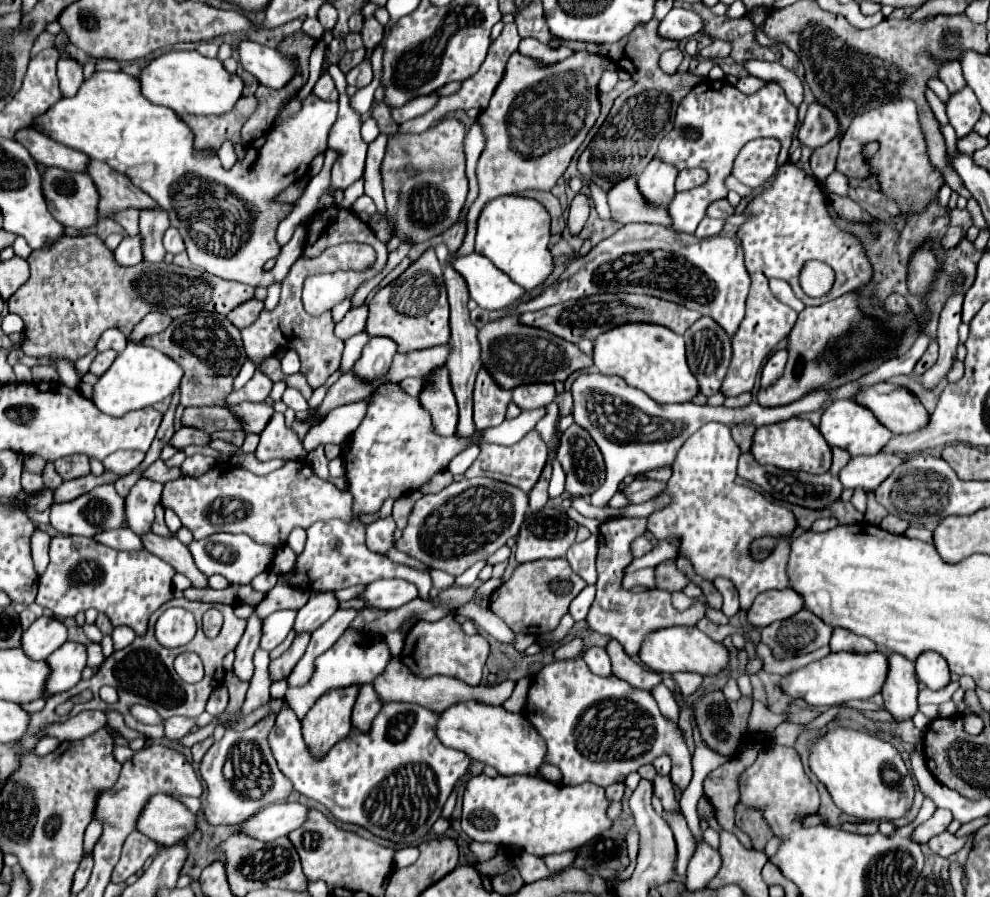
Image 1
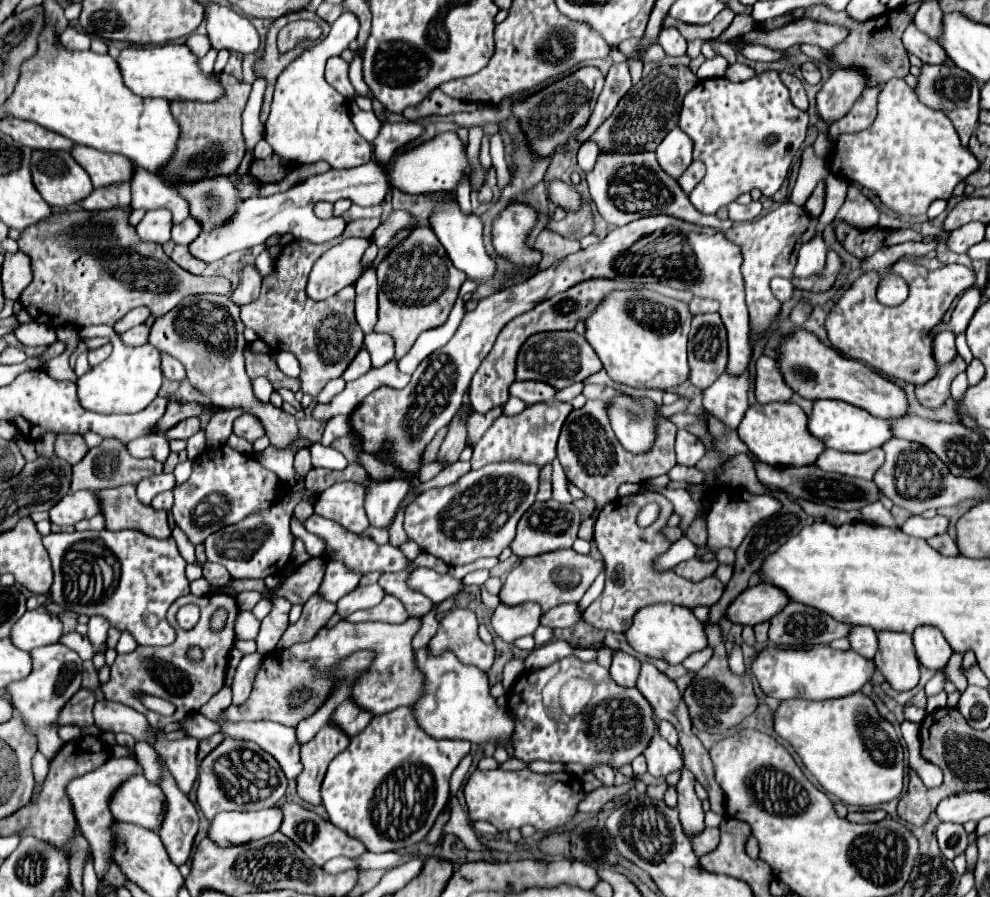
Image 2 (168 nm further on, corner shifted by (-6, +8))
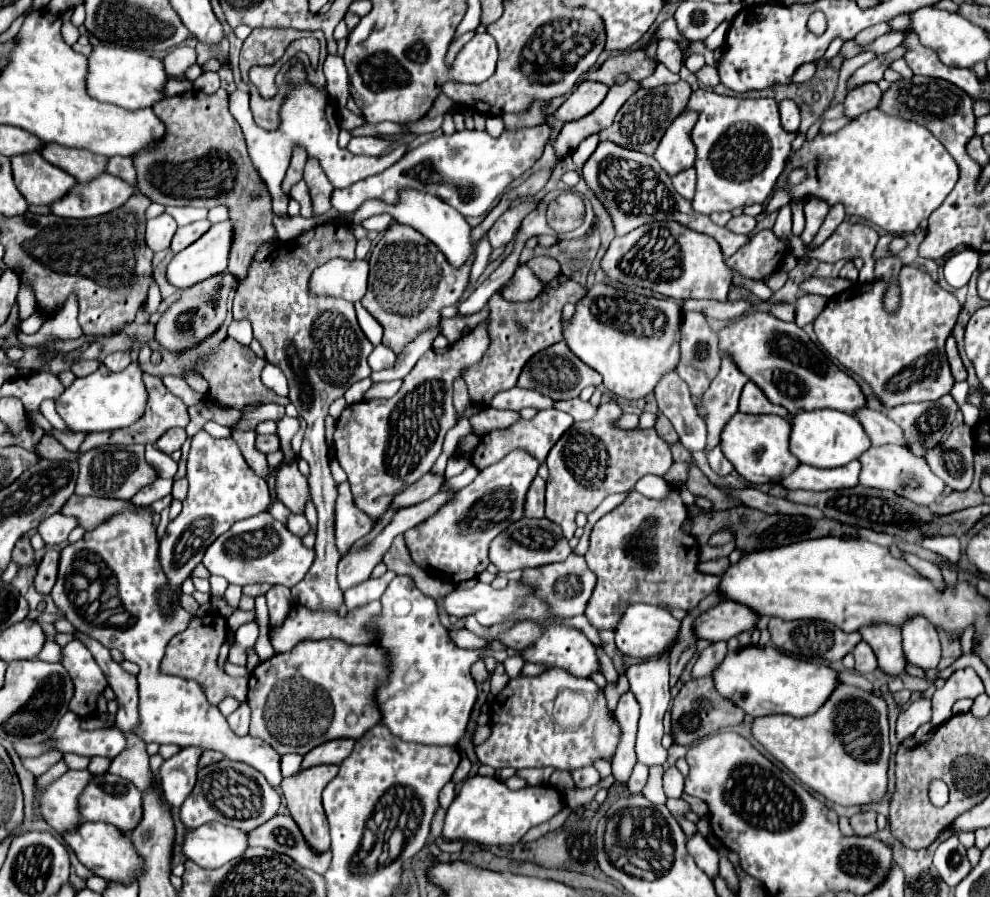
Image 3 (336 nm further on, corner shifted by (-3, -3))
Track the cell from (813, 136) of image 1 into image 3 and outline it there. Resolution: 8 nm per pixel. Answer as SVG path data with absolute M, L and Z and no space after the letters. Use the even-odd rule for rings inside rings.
M897 46L895 50L883 54L883 56L877 56L875 60L867 62L865 66L861 66L859 70L855 70L855 74L847 80L847 92L851 92L853 88L859 88L863 84L869 84L869 82L879 82L883 78L883 72L887 70L887 66L895 60L895 58L901 58L905 52L903 46Z

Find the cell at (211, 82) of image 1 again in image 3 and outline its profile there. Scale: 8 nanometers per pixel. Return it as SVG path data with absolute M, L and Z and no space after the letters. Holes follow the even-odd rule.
M95 46L89 56L89 74L87 74L87 92L99 102L111 102L125 110L143 110L153 108L155 102L161 102L163 90L169 76L159 58L149 56L141 50L123 48L123 46Z

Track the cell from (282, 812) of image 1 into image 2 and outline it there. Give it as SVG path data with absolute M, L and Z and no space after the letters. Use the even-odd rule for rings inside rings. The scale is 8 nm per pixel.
M280 807L264 811L228 811L218 813L208 827L208 837L218 847L244 845L254 839L268 837L280 827Z

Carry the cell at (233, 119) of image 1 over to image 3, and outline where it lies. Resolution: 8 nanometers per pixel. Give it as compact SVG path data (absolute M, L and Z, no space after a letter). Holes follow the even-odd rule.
M223 88L215 94L189 90L179 96L163 98L153 108L165 122L167 134L155 150L141 152L133 158L139 188L151 202L163 206L201 206L209 210L217 204L227 204L229 218L235 222L229 272L237 278L237 284L241 284L259 246L275 242L277 232L271 222L271 202L265 196L265 188L255 188L257 176L253 174L241 126L229 112L227 92ZM253 192L259 194L255 202L251 200Z

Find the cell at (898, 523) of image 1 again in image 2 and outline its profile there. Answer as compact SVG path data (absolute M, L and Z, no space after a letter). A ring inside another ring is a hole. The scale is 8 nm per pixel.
M914 515L910 517L902 531L906 535L912 535L912 537L918 537L918 539L930 539L930 537L936 537L936 535L942 535L948 531L948 517L944 515L936 515L934 519L924 519L920 515Z

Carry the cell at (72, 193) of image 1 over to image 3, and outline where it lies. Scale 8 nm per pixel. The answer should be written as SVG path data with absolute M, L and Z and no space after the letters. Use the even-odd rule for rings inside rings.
M39 152L13 156L11 164L15 184L27 204L51 206L69 194L73 186L77 186L77 180L71 174L49 164L45 158L41 158Z

